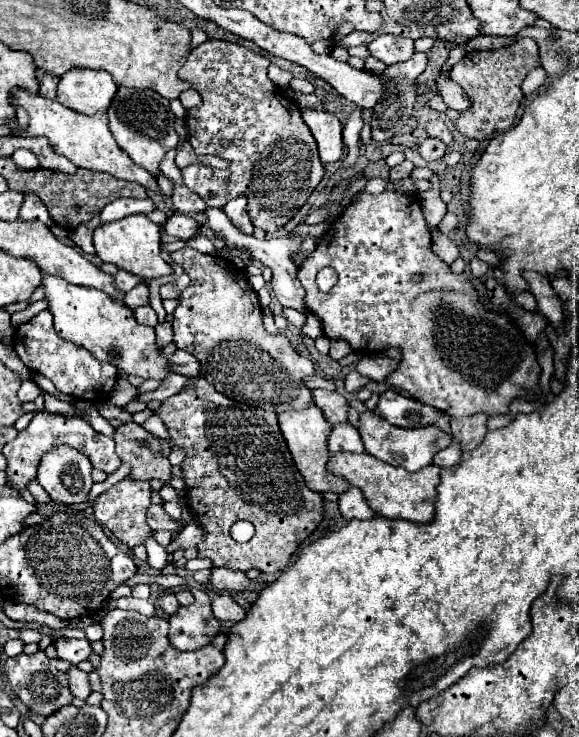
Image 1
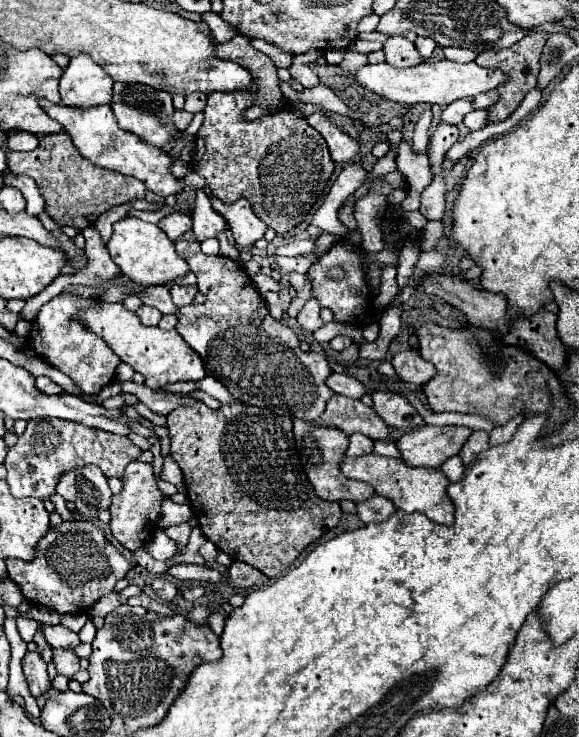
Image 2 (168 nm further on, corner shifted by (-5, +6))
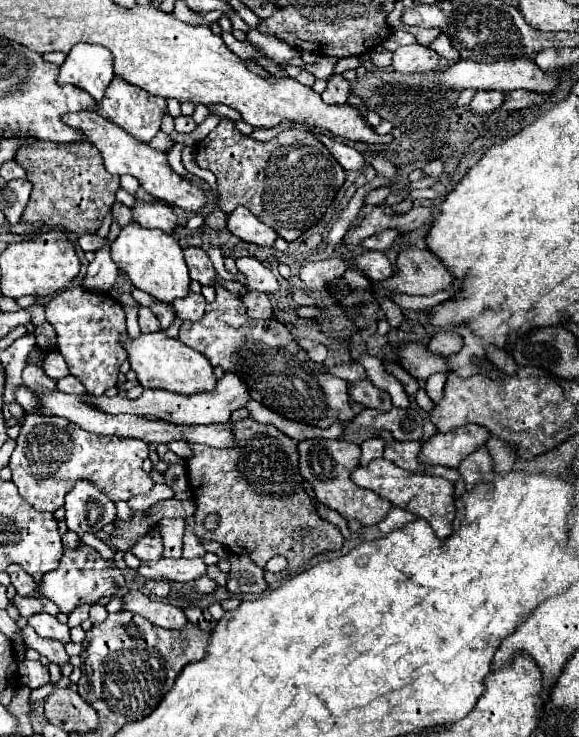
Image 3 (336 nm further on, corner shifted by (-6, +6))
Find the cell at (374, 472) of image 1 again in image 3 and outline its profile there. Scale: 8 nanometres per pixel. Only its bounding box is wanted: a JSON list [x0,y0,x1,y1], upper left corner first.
[350,458,456,538]

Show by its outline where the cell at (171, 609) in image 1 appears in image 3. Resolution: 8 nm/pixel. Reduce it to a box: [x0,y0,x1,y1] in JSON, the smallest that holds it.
[146,580,170,598]

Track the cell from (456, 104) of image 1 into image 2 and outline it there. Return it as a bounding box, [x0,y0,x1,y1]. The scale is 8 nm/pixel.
[473,90,499,110]

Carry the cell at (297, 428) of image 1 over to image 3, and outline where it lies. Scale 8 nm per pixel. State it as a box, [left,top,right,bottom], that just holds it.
[298,440,390,526]

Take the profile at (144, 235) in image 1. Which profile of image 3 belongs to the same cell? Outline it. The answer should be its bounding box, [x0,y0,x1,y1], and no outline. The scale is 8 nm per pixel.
[112,222,190,302]

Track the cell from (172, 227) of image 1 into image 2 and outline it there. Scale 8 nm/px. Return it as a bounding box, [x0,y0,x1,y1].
[159,212,193,240]

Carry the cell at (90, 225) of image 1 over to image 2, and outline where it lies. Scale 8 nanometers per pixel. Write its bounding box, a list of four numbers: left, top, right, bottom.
[19,226,119,322]

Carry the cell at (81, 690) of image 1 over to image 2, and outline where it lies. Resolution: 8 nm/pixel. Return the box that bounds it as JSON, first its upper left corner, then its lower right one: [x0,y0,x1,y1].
[53,648,79,678]

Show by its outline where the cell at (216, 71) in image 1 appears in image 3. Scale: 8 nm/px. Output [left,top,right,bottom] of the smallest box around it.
[196,118,344,242]

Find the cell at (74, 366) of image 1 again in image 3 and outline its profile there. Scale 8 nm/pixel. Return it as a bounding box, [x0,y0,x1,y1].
[46,286,126,396]

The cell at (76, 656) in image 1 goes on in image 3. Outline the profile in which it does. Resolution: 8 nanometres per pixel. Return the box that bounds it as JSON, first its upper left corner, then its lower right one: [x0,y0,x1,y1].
[28,614,70,642]

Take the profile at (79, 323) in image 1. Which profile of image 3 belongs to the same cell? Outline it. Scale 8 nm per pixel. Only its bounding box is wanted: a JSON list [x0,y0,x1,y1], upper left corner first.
[120,330,216,394]

